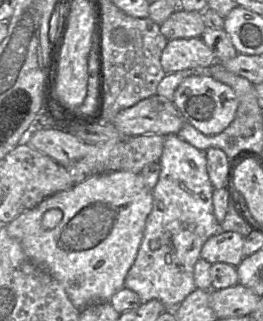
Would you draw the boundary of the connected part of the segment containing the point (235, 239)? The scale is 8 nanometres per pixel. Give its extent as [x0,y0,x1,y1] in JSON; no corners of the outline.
[200,232,244,266]

